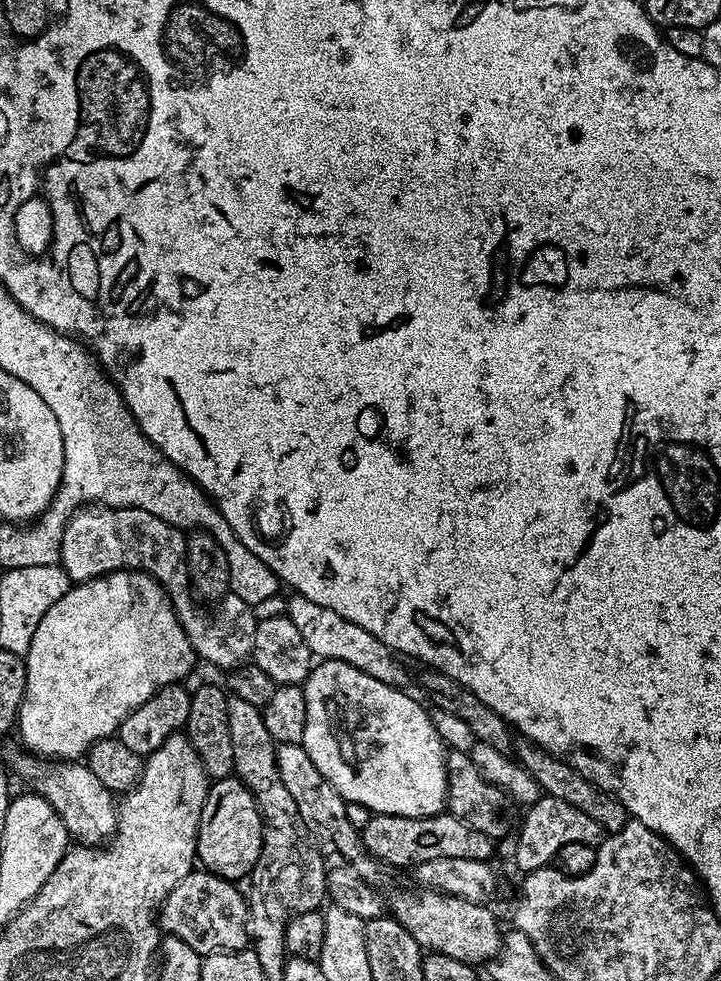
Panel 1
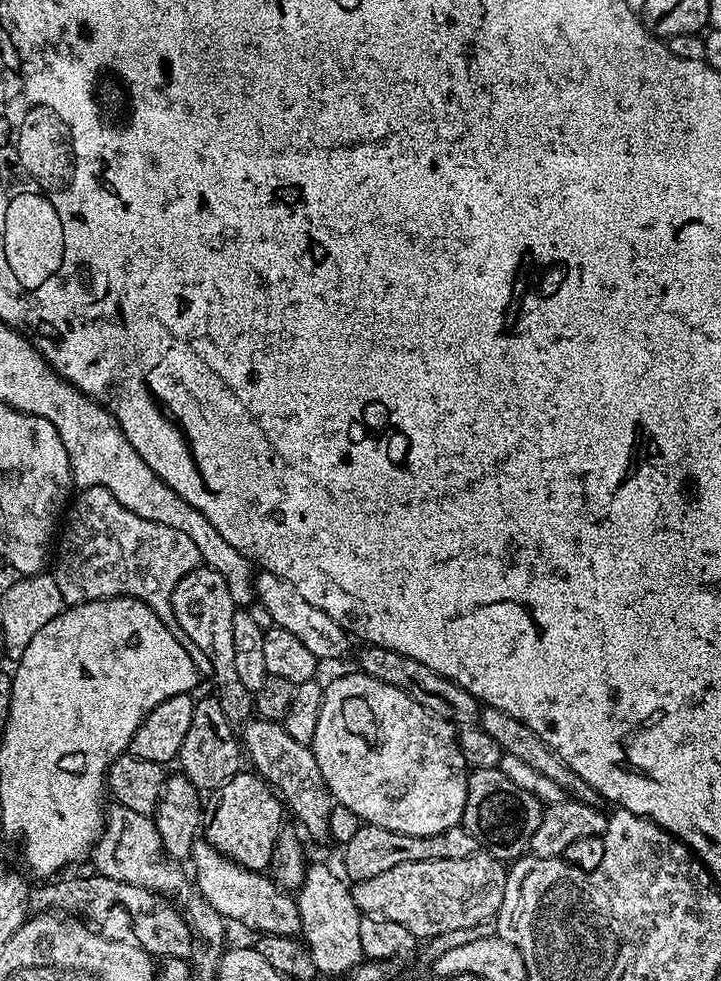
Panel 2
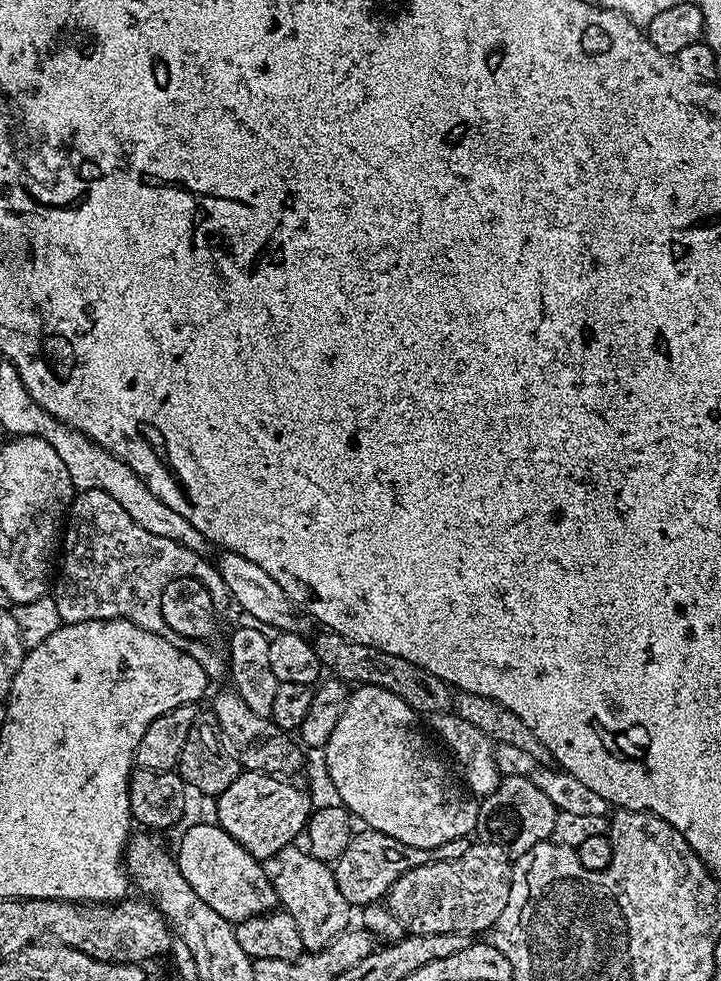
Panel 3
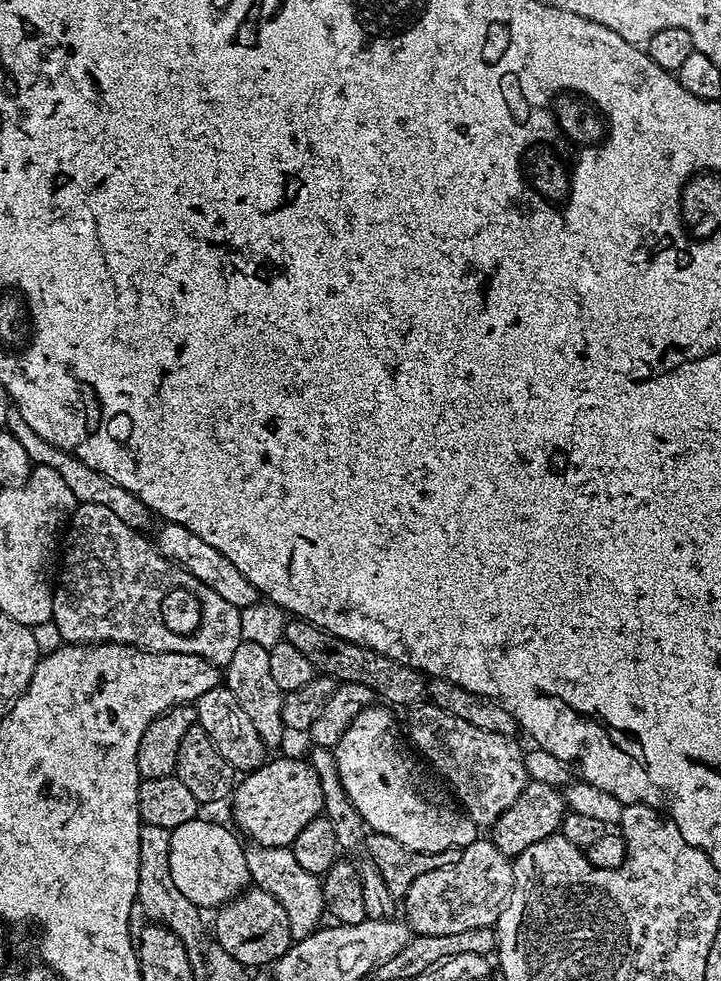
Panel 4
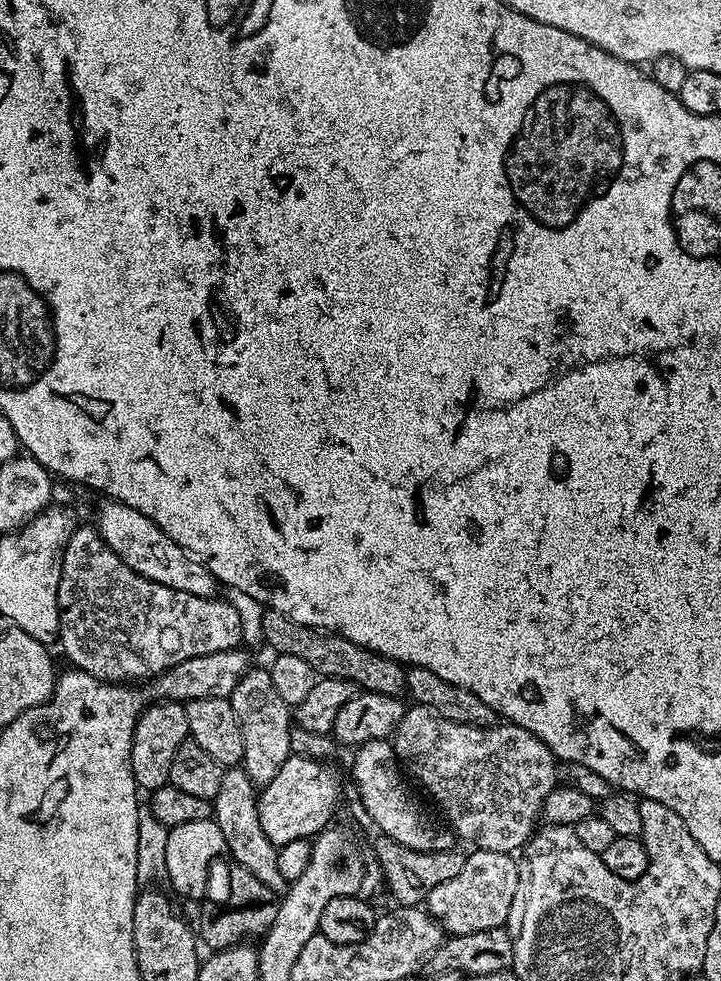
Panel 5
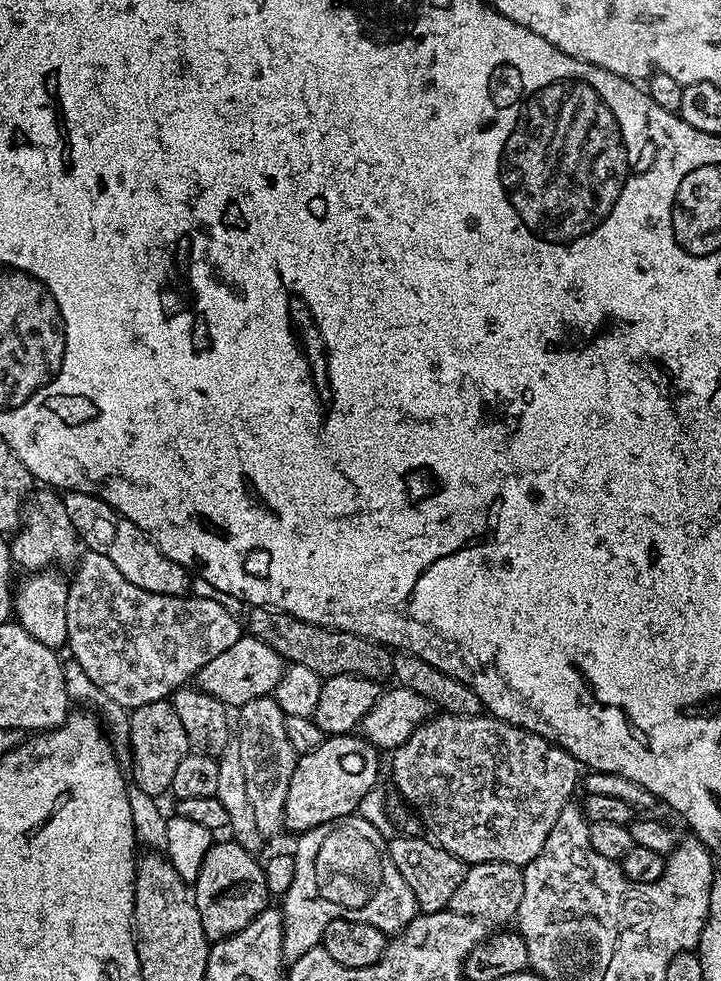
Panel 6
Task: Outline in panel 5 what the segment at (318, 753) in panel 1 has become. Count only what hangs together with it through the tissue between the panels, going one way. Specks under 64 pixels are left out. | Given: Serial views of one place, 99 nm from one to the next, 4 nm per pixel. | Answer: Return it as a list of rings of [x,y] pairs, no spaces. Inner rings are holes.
[[[370,740],[359,745],[355,752],[356,757],[352,760],[352,780],[360,791],[361,806],[368,811],[369,818],[380,827],[379,831],[416,851],[449,851],[453,847],[453,833],[443,827],[424,828],[420,821],[420,808],[416,805],[415,798],[408,793],[409,781],[402,771],[400,761],[396,759],[396,750],[391,743],[388,740]]]

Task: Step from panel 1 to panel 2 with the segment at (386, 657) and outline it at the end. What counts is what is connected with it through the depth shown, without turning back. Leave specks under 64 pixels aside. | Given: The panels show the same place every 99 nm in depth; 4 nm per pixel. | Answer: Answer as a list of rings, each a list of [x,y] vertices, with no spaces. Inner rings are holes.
[[[260,570],[255,573],[254,583],[256,600],[270,614],[273,625],[282,630],[290,630],[290,634],[294,634],[294,638],[301,640],[306,645],[306,650],[314,654],[317,662],[340,660],[347,654],[349,632],[338,626],[338,622],[334,622],[334,618],[330,618],[326,610],[318,610],[318,606],[310,606],[310,602],[306,602],[306,598],[302,598],[302,594],[298,594],[298,590],[290,586],[290,582],[286,582],[278,574]]]

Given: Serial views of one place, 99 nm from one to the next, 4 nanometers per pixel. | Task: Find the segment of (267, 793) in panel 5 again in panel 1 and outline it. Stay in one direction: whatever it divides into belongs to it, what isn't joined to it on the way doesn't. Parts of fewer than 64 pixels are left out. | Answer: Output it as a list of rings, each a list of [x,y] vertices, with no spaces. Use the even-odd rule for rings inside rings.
[[[235,775],[212,780],[208,797],[202,806],[202,818],[196,835],[196,854],[199,863],[215,876],[240,882],[251,873],[262,850],[264,823],[250,790]]]

